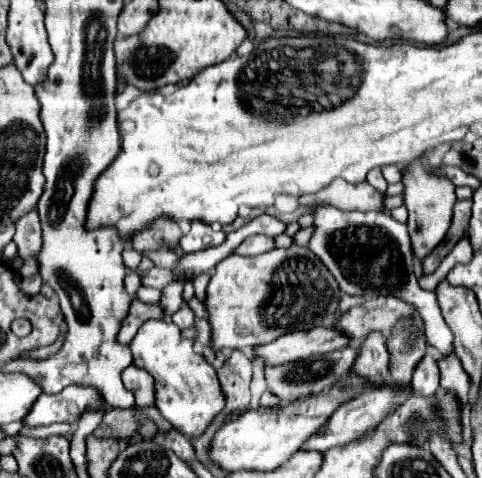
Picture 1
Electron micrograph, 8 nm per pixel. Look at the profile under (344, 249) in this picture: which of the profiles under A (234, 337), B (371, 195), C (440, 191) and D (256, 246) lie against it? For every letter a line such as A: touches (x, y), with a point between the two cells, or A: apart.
A: touches (327, 268)
B: touches (349, 210)
C: touches (410, 243)
D: apart

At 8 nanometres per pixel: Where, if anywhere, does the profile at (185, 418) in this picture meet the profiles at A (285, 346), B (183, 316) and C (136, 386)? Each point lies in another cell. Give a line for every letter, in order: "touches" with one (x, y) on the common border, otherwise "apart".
A: apart
B: touches (175, 324)
C: touches (151, 377)

